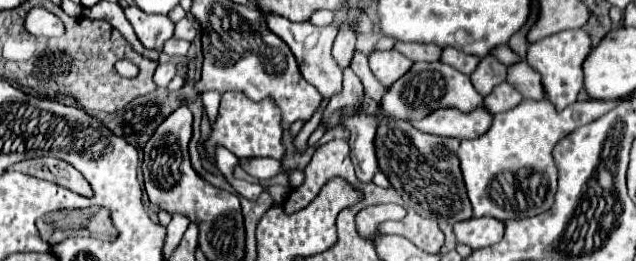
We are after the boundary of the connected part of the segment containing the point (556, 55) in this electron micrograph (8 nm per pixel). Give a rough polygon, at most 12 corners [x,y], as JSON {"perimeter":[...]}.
{"perimeter":[[583,29],[531,43],[527,63],[563,111],[583,87]]}

